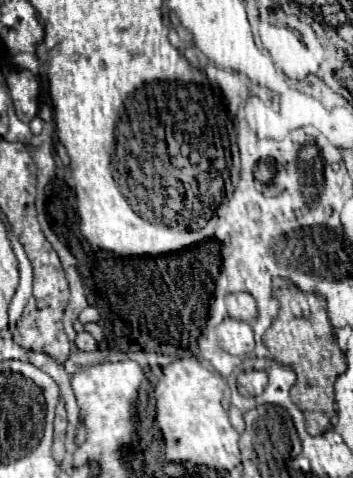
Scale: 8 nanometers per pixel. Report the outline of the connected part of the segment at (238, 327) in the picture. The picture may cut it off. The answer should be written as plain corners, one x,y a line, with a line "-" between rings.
224,318
216,328
216,336
218,344
234,356
248,356
254,350
254,328
250,322

